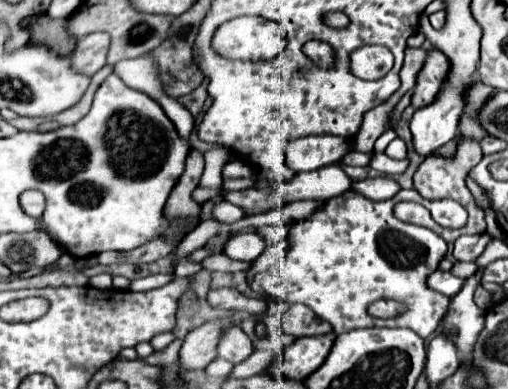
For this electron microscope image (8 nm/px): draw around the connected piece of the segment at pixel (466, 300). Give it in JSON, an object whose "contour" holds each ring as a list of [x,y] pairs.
{"contour":[[[480,268],[475,274],[468,278],[464,288],[456,294],[456,298],[450,304],[450,314],[444,318],[444,328],[456,328],[458,336],[454,342],[460,350],[460,360],[470,360],[470,352],[474,346],[474,340],[478,338],[478,332],[484,328],[484,312],[472,302],[472,294],[476,286],[480,284],[483,269]]]}

